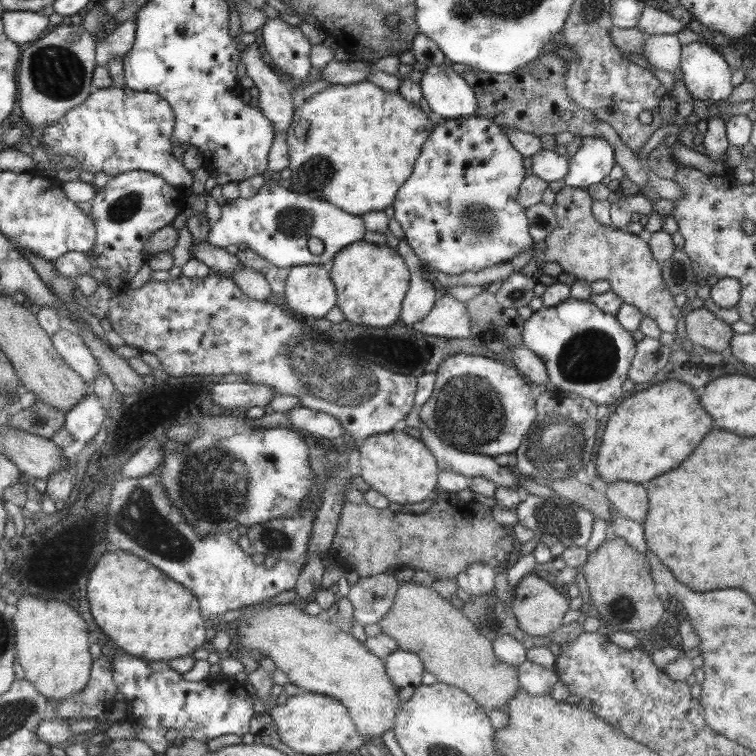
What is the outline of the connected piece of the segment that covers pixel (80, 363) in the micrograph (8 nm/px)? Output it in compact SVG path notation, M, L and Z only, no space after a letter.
M59 330L50 336L52 345L60 354L61 359L81 376L86 386L90 388L95 381L95 377L101 372L95 358L91 356L91 351L85 347L83 340L76 334L71 334L67 330Z

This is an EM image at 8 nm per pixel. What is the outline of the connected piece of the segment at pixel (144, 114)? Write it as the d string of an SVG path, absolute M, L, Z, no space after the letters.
M128 87L95 89L80 105L70 108L56 124L42 130L41 144L47 154L73 158L80 172L103 172L108 178L131 170L161 175L170 185L182 186L191 195L191 173L171 155L175 118L172 107L156 93Z

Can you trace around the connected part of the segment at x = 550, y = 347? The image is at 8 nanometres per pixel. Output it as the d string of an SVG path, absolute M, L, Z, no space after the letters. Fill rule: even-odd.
M569 297L564 302L561 302L561 304L557 304L557 306L551 308L541 307L536 312L533 312L531 318L527 318L527 320L523 322L523 331L520 334L522 344L543 362L545 371L547 372L547 378L549 378L549 382L553 384L553 386L551 386L552 389L557 386L557 389L560 391L578 394L580 397L589 399L591 402L596 402L598 405L604 404L607 406L607 410L610 410L609 404L613 404L613 402L621 396L621 384L623 384L623 380L627 380L627 368L629 368L629 362L631 362L631 358L633 358L633 352L635 352L635 340L631 338L631 334L629 334L628 331L625 331L624 328L621 327L621 324L617 323L615 315L605 314L605 312L599 311L597 307L588 301L581 301Z

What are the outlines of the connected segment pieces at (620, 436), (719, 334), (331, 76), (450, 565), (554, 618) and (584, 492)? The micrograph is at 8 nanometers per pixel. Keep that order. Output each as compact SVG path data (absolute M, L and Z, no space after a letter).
M666 380L630 397L627 396L625 402L618 403L615 410L611 409L606 424L597 453L598 476L605 483L626 480L640 485L679 466L691 454L691 450L701 442L701 438L709 432L713 420L699 406L699 398L693 394L693 387L680 380Z
M703 307L685 315L685 333L686 339L694 347L701 347L713 354L720 354L725 350L733 336L729 325L715 318L714 314Z
M331 59L327 64L320 68L318 78L325 80L327 84L355 84L365 81L366 76L373 70L372 61L339 61Z
M351 481L346 484L342 494L342 507L339 520L335 526L333 542L330 544L330 555L338 567L345 572L355 571L359 578L375 576L383 573L389 566L407 565L414 570L425 570L431 576L431 581L452 580L471 563L484 562L495 570L504 566L507 554L511 552L511 532L501 528L492 517L489 507L476 502L466 502L457 498L456 493L436 490L431 497L433 505L422 513L395 513L385 507L376 509L363 500L363 492L359 491Z
M531 574L525 575L514 586L514 597L509 604L518 622L518 627L531 637L543 636L559 628L562 625L565 610L567 610L567 600L557 590L553 590L551 584Z
M564 478L557 479L548 485L561 500L577 503L593 516L602 518L605 522L610 519L610 502L604 493L595 491L589 484L576 478Z

